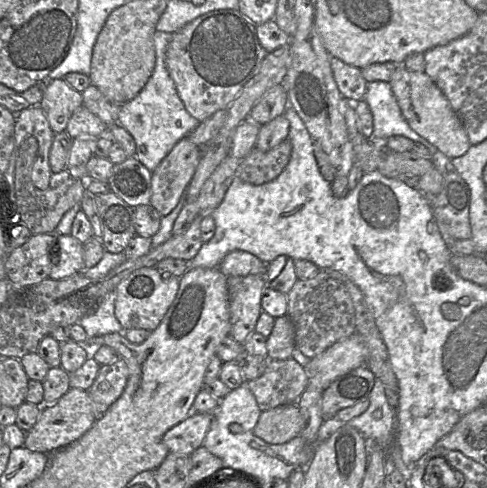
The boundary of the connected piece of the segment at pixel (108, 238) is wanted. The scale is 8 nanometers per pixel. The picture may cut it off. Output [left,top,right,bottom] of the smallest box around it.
[94,192,137,253]

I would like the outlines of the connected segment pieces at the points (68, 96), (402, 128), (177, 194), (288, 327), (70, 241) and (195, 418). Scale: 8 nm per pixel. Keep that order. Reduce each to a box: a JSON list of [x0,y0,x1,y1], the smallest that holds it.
[[38,79,82,134],[364,82,439,156],[150,137,201,217],[266,315,295,360],[49,235,85,280],[162,412,213,456]]

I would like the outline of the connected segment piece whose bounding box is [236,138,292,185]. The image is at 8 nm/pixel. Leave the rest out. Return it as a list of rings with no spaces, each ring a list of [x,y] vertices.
[[[287,139],[269,151],[253,148],[239,162],[236,176],[252,185],[261,185],[277,178],[287,166],[291,157],[292,145]]]

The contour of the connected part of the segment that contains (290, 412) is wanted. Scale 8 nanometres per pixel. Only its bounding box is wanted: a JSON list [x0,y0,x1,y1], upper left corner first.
[253,404,303,444]

